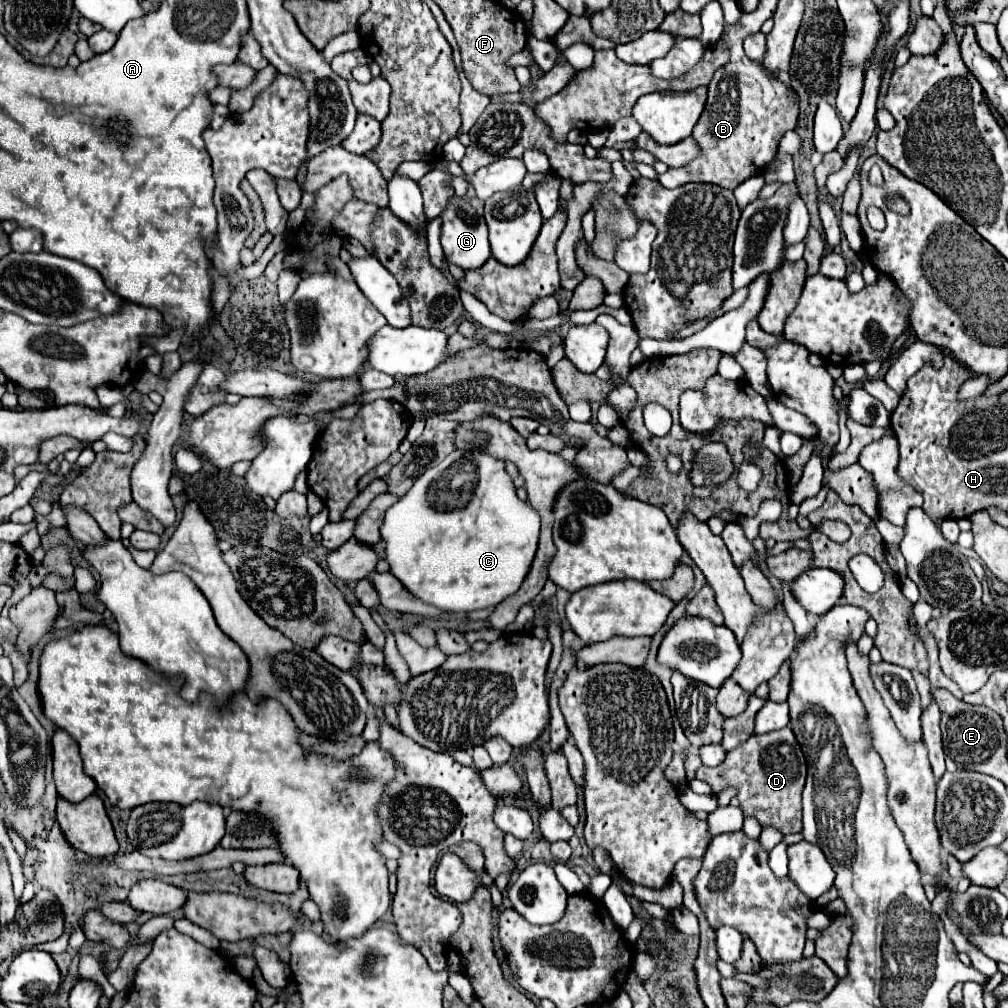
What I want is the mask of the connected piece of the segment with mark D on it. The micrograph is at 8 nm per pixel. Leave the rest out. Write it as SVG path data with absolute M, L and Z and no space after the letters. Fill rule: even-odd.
M790 728L774 730L770 734L752 734L746 744L728 752L726 760L716 768L702 766L696 778L708 782L718 794L726 786L738 790L740 808L744 816L754 816L762 826L774 826L782 834L802 830L802 790L806 782L806 758Z

